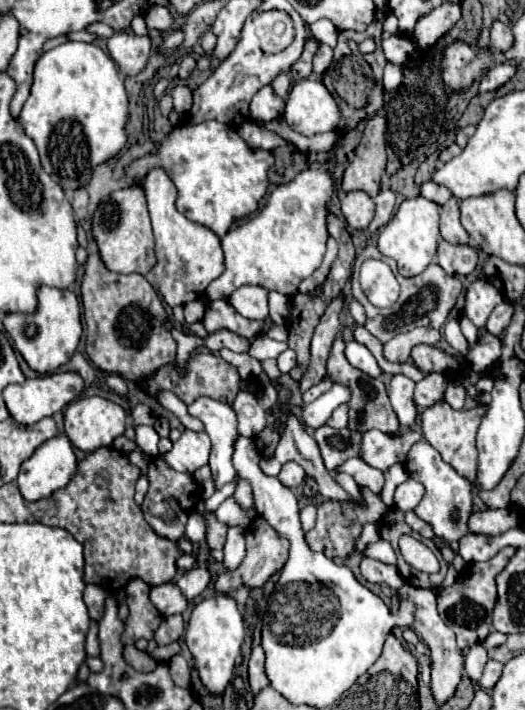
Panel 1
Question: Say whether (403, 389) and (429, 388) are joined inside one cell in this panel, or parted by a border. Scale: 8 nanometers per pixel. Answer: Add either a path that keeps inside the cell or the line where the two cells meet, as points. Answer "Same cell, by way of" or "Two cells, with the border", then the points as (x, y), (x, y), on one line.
Two cells, with the border (416, 384), (414, 389), (413, 402), (420, 411)

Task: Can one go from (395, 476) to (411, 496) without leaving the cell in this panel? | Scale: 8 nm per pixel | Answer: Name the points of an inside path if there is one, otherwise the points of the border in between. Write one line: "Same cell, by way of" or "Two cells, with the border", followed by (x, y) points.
Two cells, with the border (395, 507), (395, 490), (397, 490), (397, 486), (399, 486), (399, 484), (403, 484), (403, 482), (405, 482), (405, 480), (408, 480), (410, 477)

